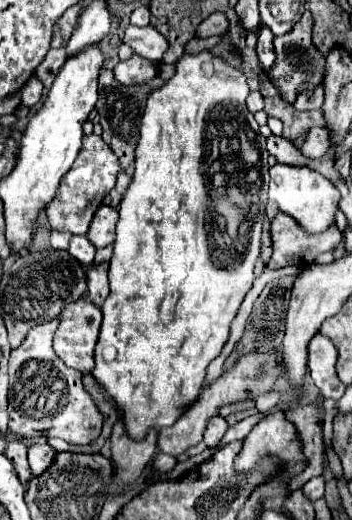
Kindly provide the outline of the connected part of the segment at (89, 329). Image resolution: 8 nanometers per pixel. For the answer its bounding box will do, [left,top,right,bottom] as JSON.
[53,298,101,374]

